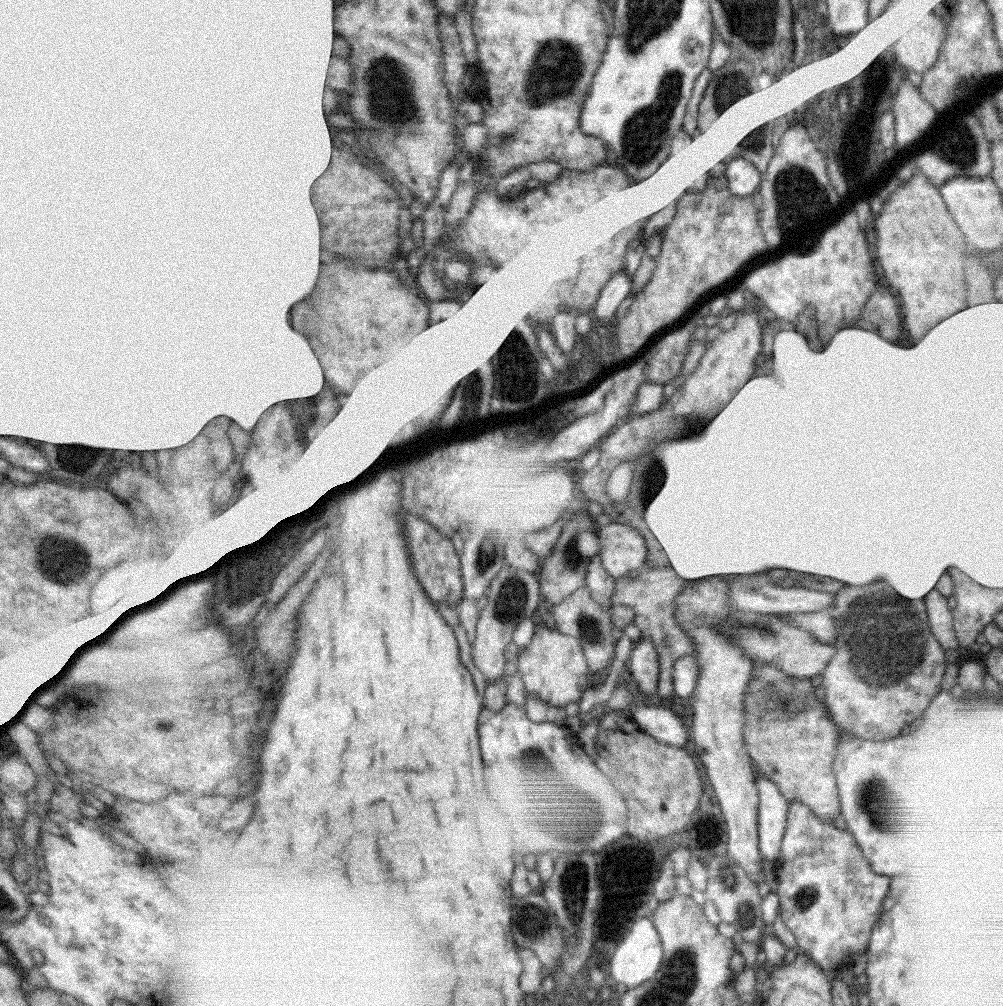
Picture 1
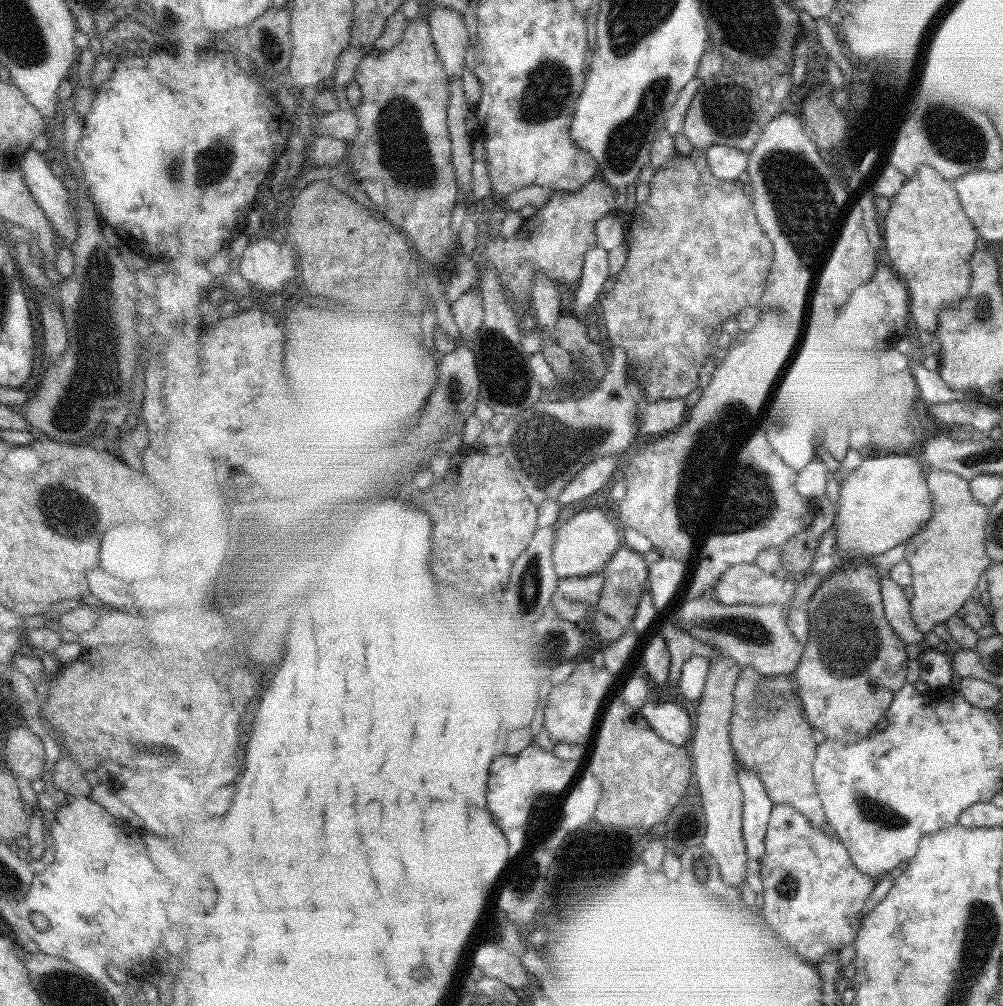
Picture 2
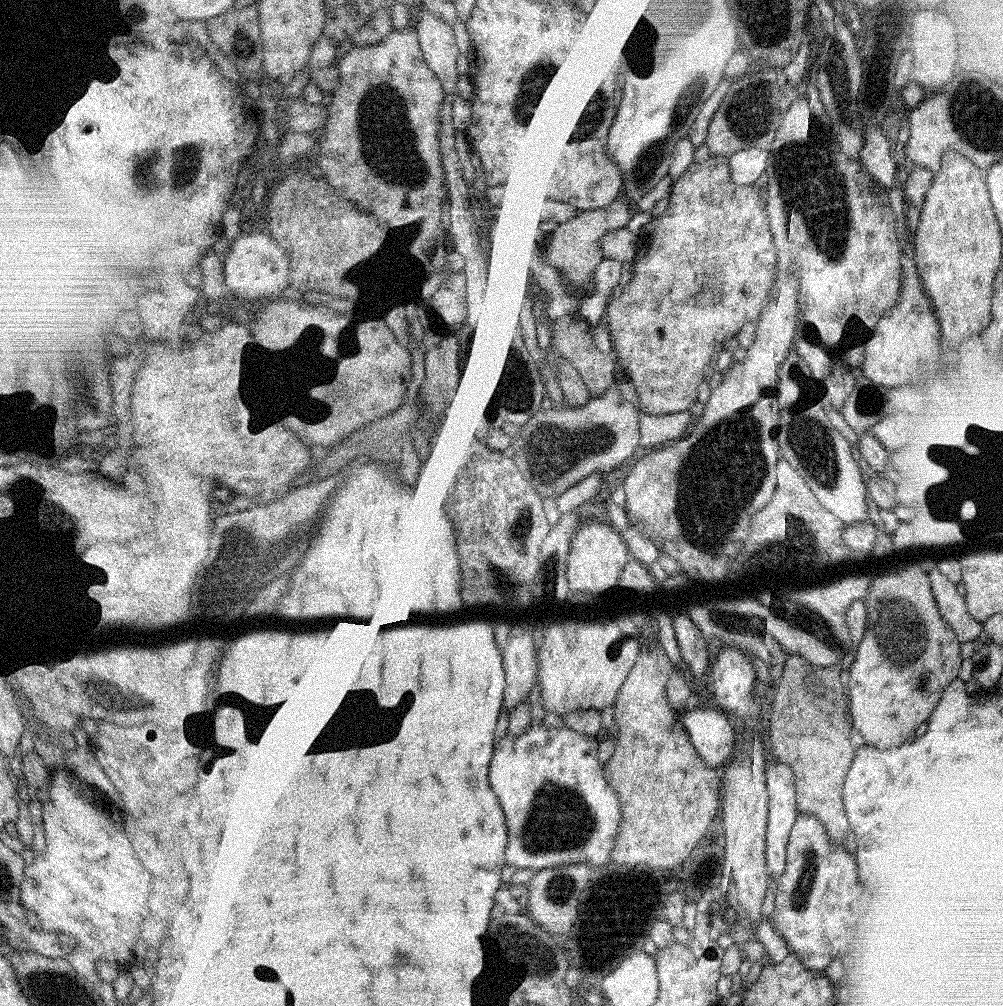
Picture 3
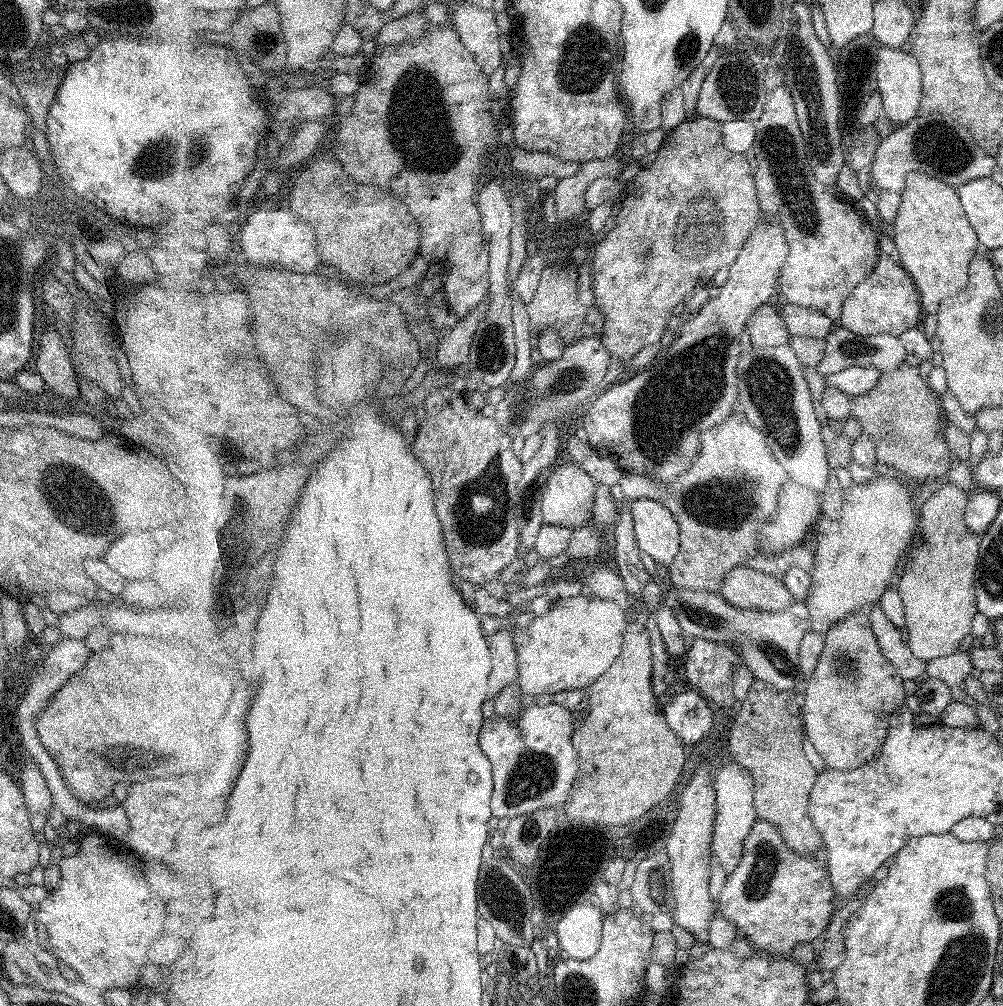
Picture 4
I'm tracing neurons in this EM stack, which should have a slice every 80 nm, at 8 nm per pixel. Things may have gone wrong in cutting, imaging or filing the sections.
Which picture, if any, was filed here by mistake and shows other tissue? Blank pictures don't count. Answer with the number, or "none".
none

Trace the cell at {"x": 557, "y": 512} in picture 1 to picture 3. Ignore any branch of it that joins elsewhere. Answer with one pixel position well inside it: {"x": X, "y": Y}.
{"x": 596, "y": 559}

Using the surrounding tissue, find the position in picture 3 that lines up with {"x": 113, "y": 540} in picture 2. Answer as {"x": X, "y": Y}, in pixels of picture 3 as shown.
{"x": 90, "y": 551}

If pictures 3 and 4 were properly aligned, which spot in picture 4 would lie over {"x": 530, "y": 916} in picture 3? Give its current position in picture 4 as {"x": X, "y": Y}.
{"x": 505, "y": 860}

